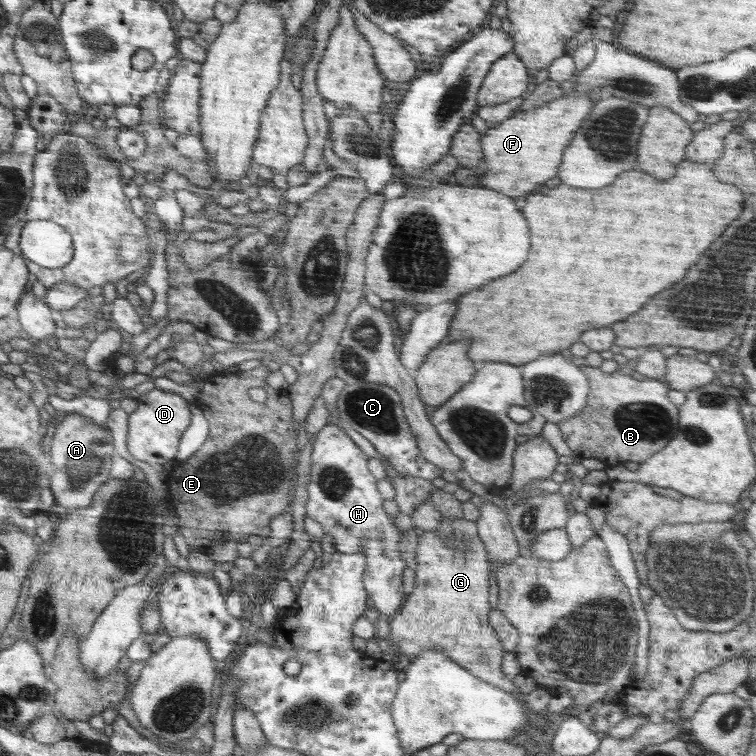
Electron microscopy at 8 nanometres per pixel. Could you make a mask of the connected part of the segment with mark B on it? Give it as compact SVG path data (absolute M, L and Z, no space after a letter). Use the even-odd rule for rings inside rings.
M581 361L579 367L589 383L586 406L578 414L557 423L562 431L564 442L578 456L585 459L598 459L602 462L604 469L622 465L625 462L641 463L650 459L658 451L662 451L666 444L678 434L679 407L666 398L668 394L666 382L661 379L645 379L640 382L619 370L604 373L598 367L586 366Z

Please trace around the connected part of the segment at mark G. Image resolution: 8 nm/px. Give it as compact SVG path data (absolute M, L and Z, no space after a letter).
M441 517L436 528L424 531L418 536L416 547L416 566L413 568L416 574L416 588L407 595L402 610L396 613L389 623L388 641L394 647L396 653L403 653L410 660L417 657L424 648L444 652L453 661L462 665L472 674L498 685L506 692L522 695L520 689L514 686L510 679L506 678L500 670L502 664L502 644L499 634L490 625L490 615L493 608L489 600L489 575L490 562L487 560L487 549L483 539L479 536L478 525L474 521L463 518Z

